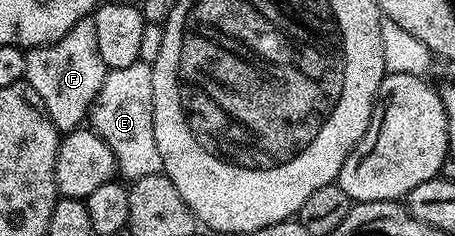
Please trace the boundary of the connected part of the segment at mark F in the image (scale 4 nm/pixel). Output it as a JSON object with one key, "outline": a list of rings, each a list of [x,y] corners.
{"outline":[[[91,17],[83,18],[62,38],[46,47],[27,51],[25,81],[41,96],[57,131],[68,133],[79,129],[87,119],[97,93],[101,90],[107,67],[98,55],[98,42]]]}

